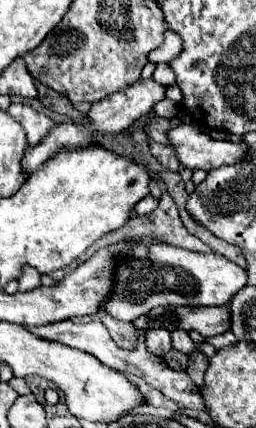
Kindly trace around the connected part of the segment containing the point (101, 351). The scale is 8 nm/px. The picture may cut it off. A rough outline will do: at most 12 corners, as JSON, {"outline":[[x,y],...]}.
{"outline":[[100,320],[28,326],[38,338],[96,356],[104,366],[144,378],[184,408],[204,410],[186,372],[145,346],[122,350]]}

